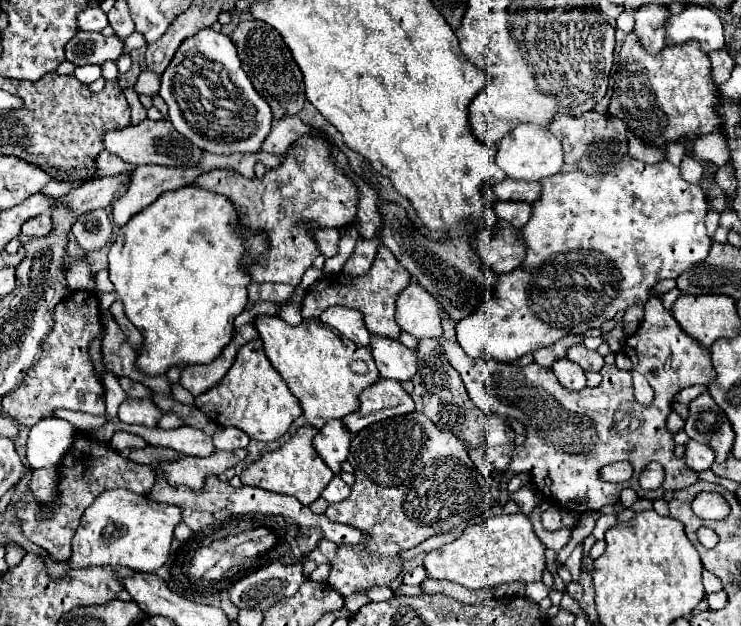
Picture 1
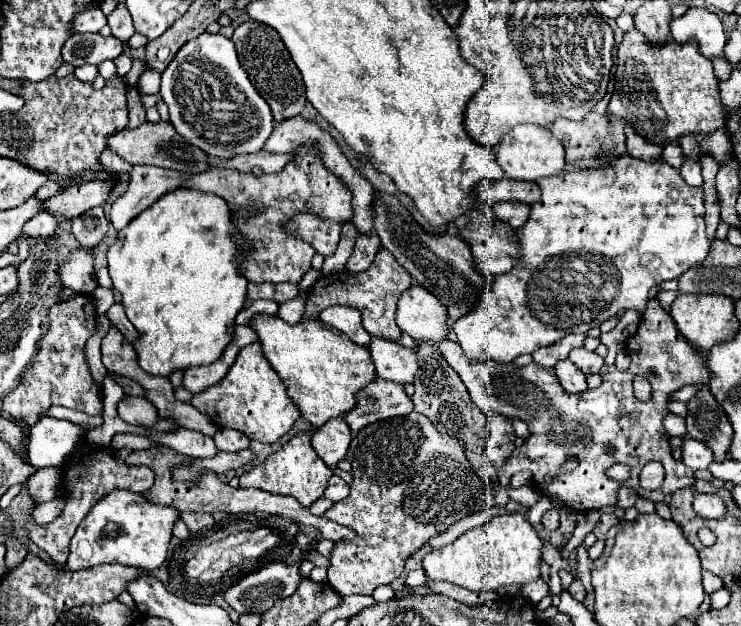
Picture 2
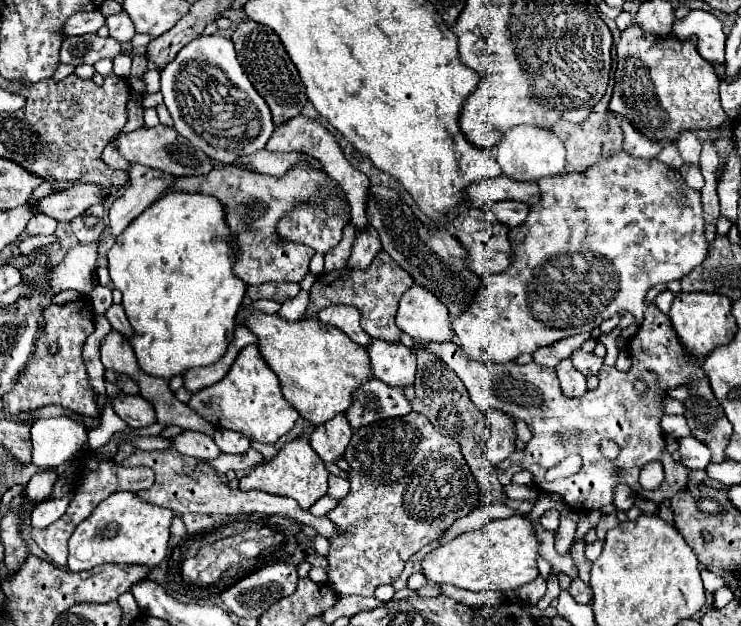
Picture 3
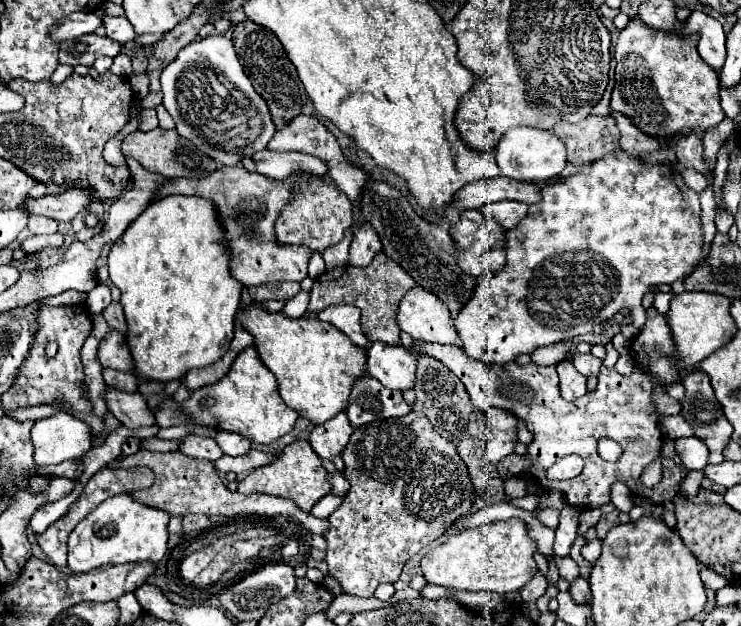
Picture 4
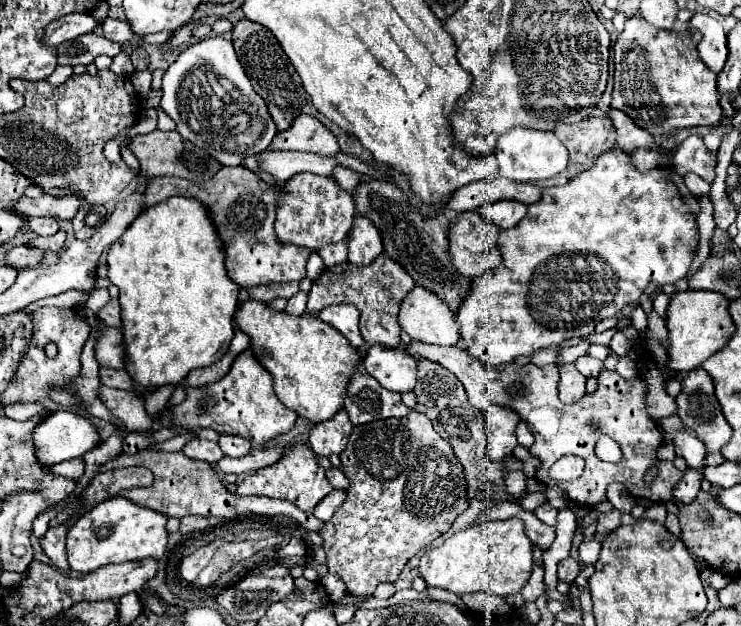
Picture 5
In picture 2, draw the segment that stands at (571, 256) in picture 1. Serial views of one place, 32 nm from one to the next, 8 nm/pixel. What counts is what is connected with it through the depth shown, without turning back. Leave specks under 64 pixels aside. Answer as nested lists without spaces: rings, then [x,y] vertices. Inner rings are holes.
[[[624,154],[608,170],[572,170],[538,180],[538,184],[542,198],[532,204],[528,222],[518,230],[522,246],[520,264],[496,276],[480,304],[452,326],[468,358],[508,364],[568,334],[598,328],[620,310],[632,308],[642,312],[650,288],[664,280],[680,278],[690,266],[704,262],[708,256],[710,240],[704,228],[704,192],[702,188],[688,186],[680,170],[662,160],[642,162]]]

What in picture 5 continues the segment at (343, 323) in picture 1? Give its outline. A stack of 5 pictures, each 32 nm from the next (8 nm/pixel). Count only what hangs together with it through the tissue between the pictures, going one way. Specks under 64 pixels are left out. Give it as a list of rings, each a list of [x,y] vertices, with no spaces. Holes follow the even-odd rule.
[[[338,304],[338,306],[326,306],[318,318],[330,326],[334,326],[340,334],[344,334],[348,338],[350,344],[354,344],[356,348],[360,348],[364,344],[364,338],[360,336],[360,328],[358,328],[358,318],[360,312],[356,306],[346,306],[346,304]]]

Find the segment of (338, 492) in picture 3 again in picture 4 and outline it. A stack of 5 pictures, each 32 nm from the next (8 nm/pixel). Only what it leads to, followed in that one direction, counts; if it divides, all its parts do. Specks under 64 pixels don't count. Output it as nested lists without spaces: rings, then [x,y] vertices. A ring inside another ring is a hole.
[[[336,472],[336,474],[328,474],[328,482],[330,482],[330,486],[332,486],[330,494],[334,494],[334,496],[346,496],[350,484],[348,484],[348,480],[346,480],[340,472]]]

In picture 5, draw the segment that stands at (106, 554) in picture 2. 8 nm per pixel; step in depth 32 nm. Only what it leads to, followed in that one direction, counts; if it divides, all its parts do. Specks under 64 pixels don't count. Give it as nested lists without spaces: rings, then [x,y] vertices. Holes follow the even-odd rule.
[[[124,496],[108,498],[104,500],[104,504],[92,508],[88,516],[82,516],[72,526],[72,532],[68,532],[66,550],[68,550],[70,570],[88,574],[106,564],[120,564],[144,558],[160,560],[166,552],[166,540],[168,540],[166,522],[168,522],[166,514],[138,506],[132,500],[126,500]]]

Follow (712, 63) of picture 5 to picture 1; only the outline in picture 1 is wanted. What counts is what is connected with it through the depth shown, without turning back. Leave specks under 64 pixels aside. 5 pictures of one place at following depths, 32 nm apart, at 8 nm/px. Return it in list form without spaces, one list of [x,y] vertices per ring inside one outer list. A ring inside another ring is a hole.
[[[690,4],[680,14],[666,18],[666,44],[684,44],[686,40],[698,40],[704,52],[712,52],[724,46],[722,22],[716,12],[706,6]]]

